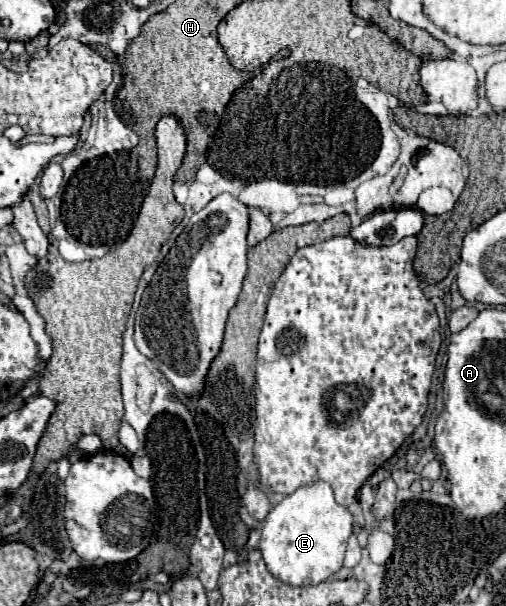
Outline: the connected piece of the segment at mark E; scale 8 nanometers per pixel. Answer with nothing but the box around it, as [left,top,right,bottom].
[260,481,352,587]

